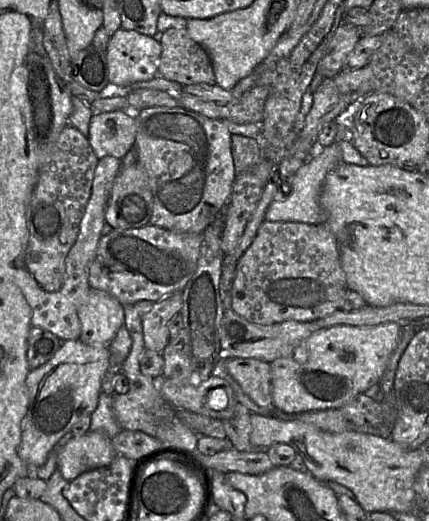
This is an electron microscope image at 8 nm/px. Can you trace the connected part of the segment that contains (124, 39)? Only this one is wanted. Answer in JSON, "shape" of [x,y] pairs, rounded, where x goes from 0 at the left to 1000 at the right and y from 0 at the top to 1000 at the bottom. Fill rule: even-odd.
{"shape":[[[280,54],[247,92],[254,163],[298,167],[368,144],[378,100],[368,75],[315,58]]]}

